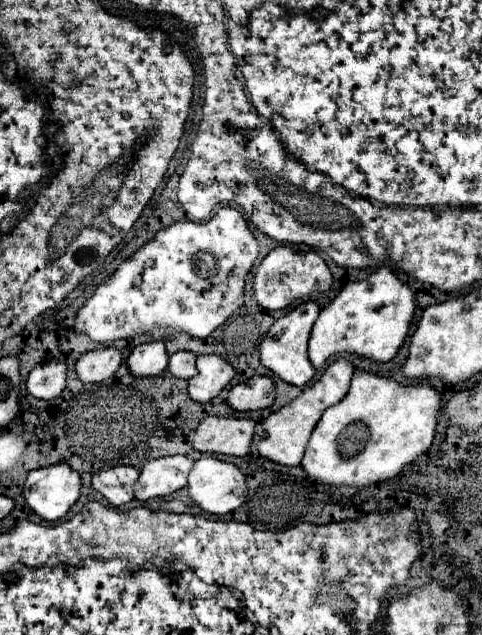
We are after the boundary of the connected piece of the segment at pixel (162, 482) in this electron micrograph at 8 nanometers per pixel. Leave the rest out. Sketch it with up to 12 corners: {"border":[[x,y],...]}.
{"border":[[193,458],[149,460],[135,498],[151,500],[185,488]]}

